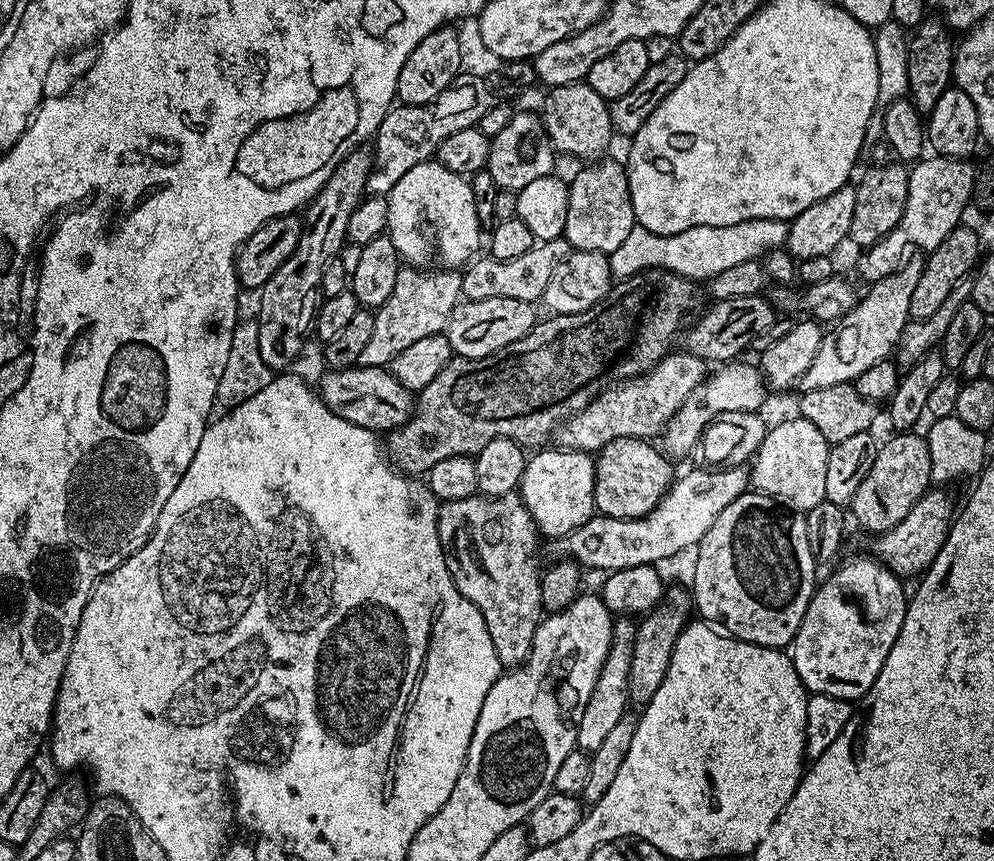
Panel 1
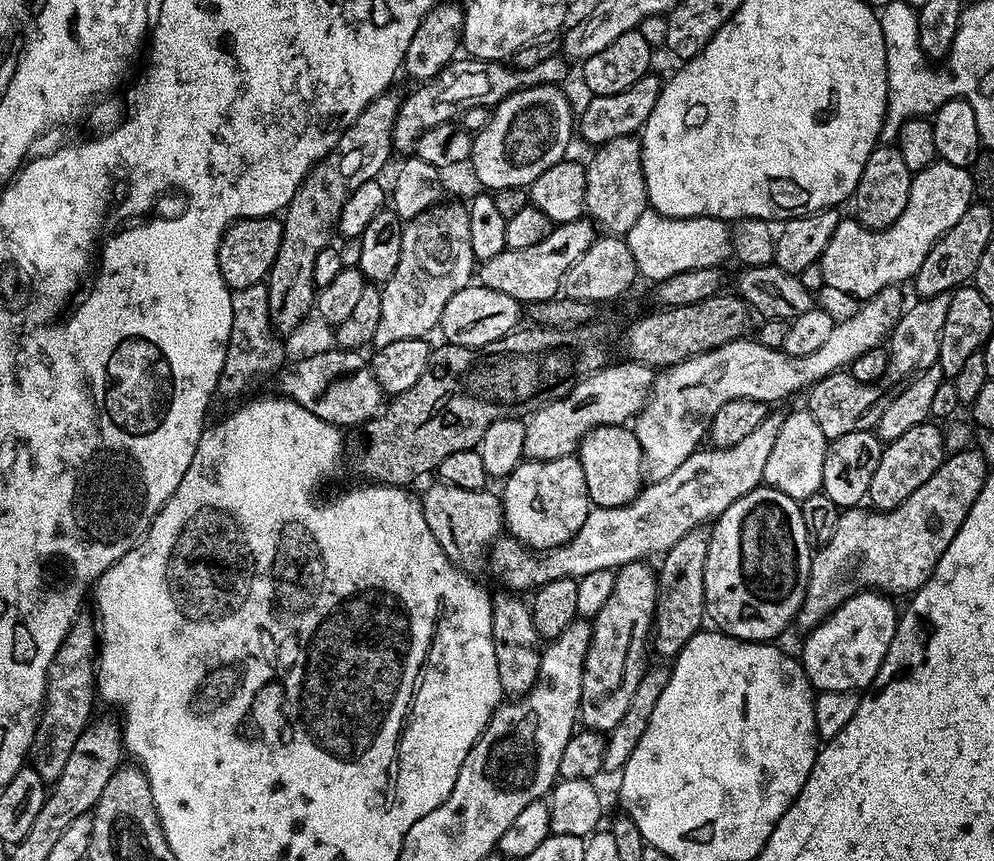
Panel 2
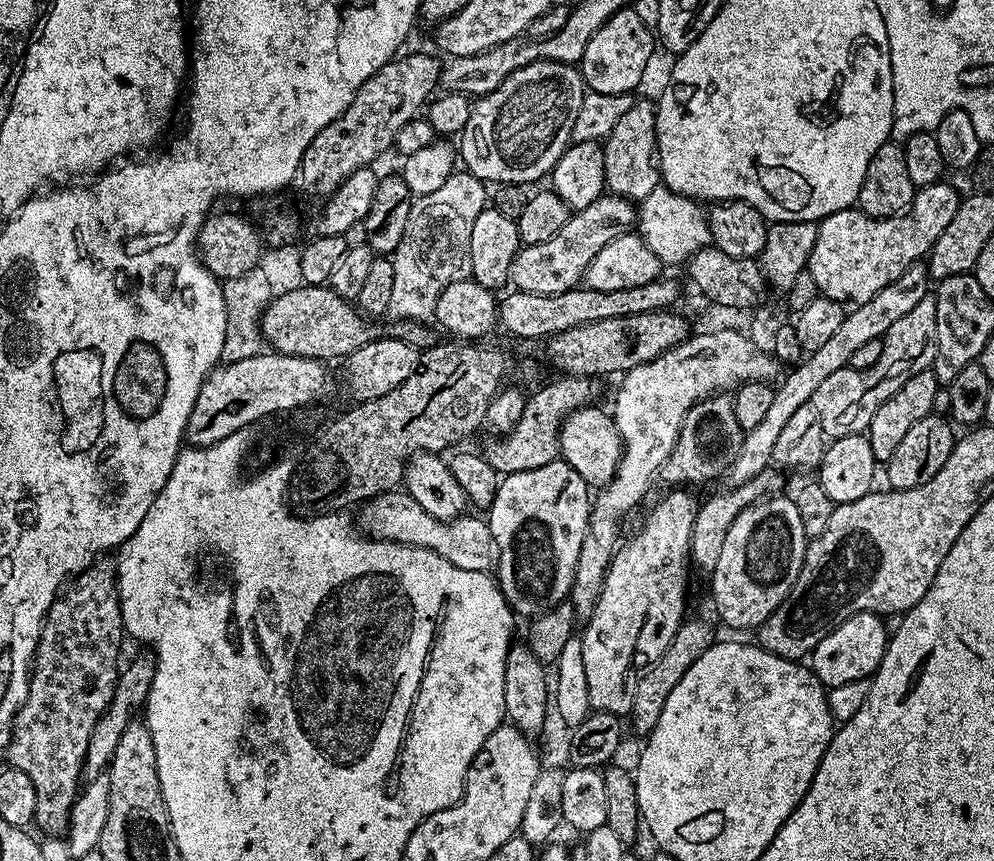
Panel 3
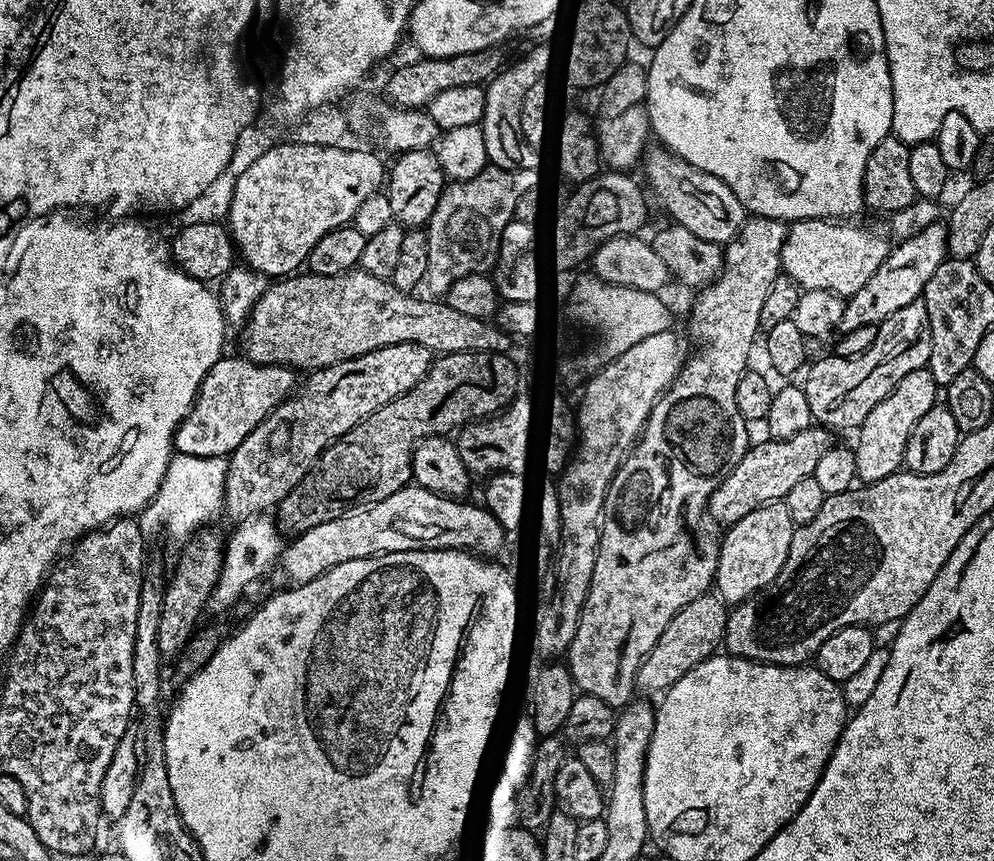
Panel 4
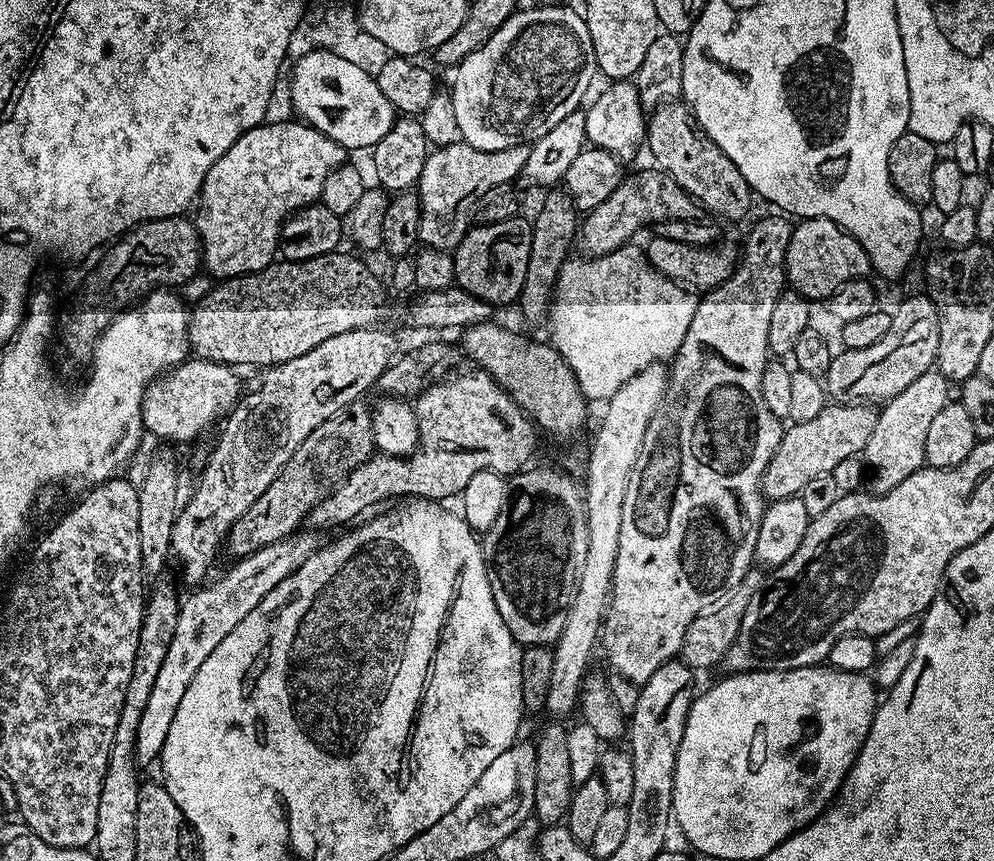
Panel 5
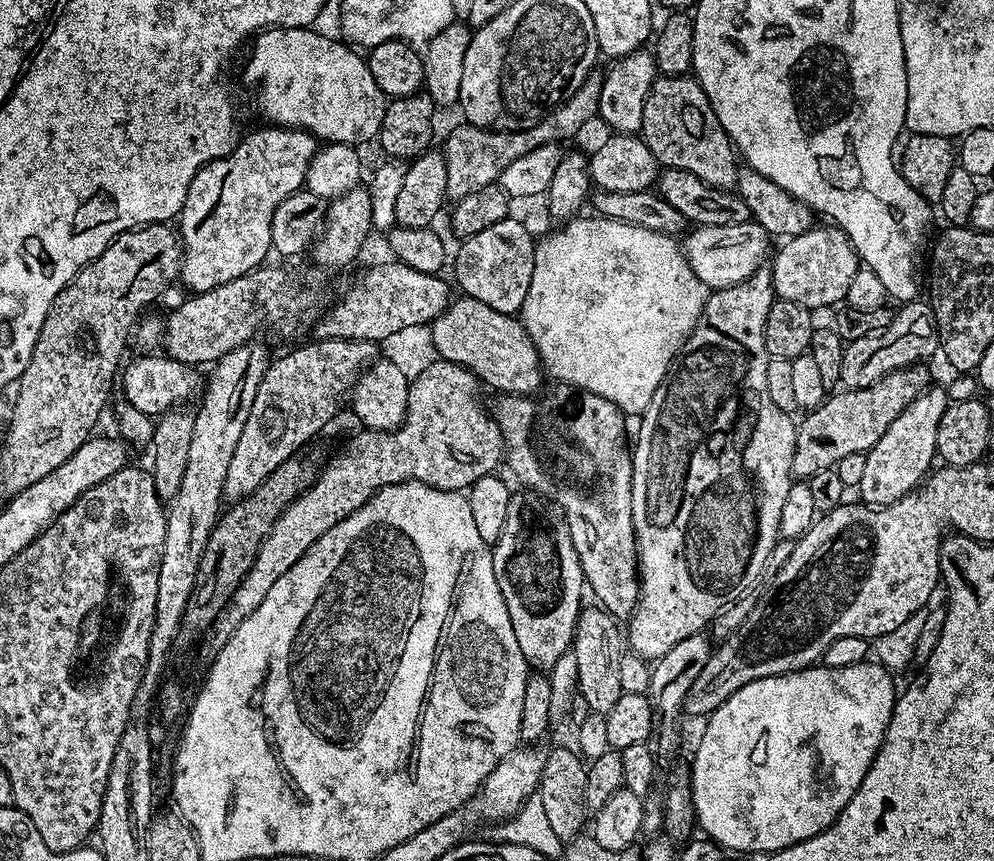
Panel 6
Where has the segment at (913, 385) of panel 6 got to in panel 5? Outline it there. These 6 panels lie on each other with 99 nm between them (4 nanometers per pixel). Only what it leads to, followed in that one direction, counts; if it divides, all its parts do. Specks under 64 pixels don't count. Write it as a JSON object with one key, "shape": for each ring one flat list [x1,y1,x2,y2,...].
{"shape":[[832,402,814,414,814,418,795,421,793,428,785,427,784,437,778,442,778,450,774,450,774,458,770,458,760,483,765,497,773,501,799,496,806,482,829,475,838,462,859,457,866,442,870,442,870,434,874,434,877,415,877,409,868,402]]}

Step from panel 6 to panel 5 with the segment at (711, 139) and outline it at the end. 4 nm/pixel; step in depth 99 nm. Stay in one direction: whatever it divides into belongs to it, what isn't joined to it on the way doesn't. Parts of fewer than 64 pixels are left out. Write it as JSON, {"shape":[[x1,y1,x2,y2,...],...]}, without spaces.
{"shape":[[683,102,663,103,647,117,646,148,652,151,656,159,655,167,662,172,668,172,676,177,696,201,701,209,713,212,724,220,740,220,752,208,754,193,749,188,746,178,718,150,718,146,705,134,696,123,691,108]]}

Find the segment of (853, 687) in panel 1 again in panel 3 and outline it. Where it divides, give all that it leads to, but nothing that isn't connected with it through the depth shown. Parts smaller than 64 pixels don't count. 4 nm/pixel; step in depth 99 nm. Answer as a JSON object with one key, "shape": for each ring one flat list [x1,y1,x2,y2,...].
{"shape":[[859,612,850,618,846,618,846,622,842,622,830,634,826,634,826,638,822,638,822,642,818,642,818,646,810,654,810,667,814,675,824,683,825,689,834,686,842,686,842,682,858,682,859,680,867,680,879,668,885,650,888,649,889,634,884,629,884,622,881,617,874,612]]}

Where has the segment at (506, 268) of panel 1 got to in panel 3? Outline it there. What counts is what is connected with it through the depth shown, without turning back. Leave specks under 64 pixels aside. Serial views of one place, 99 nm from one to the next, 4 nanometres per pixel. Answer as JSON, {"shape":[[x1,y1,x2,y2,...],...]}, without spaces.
{"shape":[[611,194,599,196,582,211,572,212,566,224,549,241,523,245,508,271,511,287,518,292,542,295,562,294,575,289,583,281,584,271,594,260,594,254,598,254,602,246,614,242,614,238,624,235,620,224,629,227,628,207,627,199]]}

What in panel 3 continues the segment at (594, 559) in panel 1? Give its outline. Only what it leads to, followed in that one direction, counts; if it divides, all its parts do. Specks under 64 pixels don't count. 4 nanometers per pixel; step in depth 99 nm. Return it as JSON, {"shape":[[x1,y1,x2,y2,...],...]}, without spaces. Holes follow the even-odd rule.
{"shape":[[917,262,911,264,890,286,878,290,878,294,874,294,874,298,870,302,855,305,845,315,842,326,838,326,834,338,830,338,822,345,822,350,807,353,789,371,793,372,784,381,781,379,775,385,774,402,770,402,770,410,766,414,766,418,762,418,762,422,758,422,758,426,749,428,743,433,740,449,735,460,732,461,730,469,732,482,736,484,744,483,750,478,756,477,758,473,764,472,772,464,774,442,778,442,778,434,782,434,782,426,786,426,786,422,790,422,794,410,798,410,798,406,809,403,813,394,818,390,818,386,822,386,822,382,826,382,826,378,830,374,834,374,834,370,848,367,850,357,865,342,881,339,884,333,890,330,890,326,894,326,894,322,898,322,898,318,902,318,902,314,914,310,914,306,918,306,918,302,922,302,922,298,929,295,929,292,930,277,928,269,923,263],[393,490,376,496,363,505,364,520,368,523,367,535,373,540,390,540,394,544,409,544,425,548,458,566,458,570,491,573,496,567,498,550,488,529,487,519,471,514,457,516,454,520,439,520,426,514,407,491]]}

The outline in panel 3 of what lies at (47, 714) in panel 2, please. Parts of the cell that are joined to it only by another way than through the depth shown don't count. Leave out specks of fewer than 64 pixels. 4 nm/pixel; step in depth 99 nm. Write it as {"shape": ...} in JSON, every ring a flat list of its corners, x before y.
{"shape":[[97,562,75,577,50,606,40,628,36,654,32,658,28,693,23,706,16,711,12,737,8,743,7,763,22,770,34,784,34,794,37,795,34,824,48,836,63,837,70,827,72,803,82,788,86,750,98,718,112,701,118,679,116,663,120,660,120,643,126,640,116,574,111,567,103,568,102,564]]}

